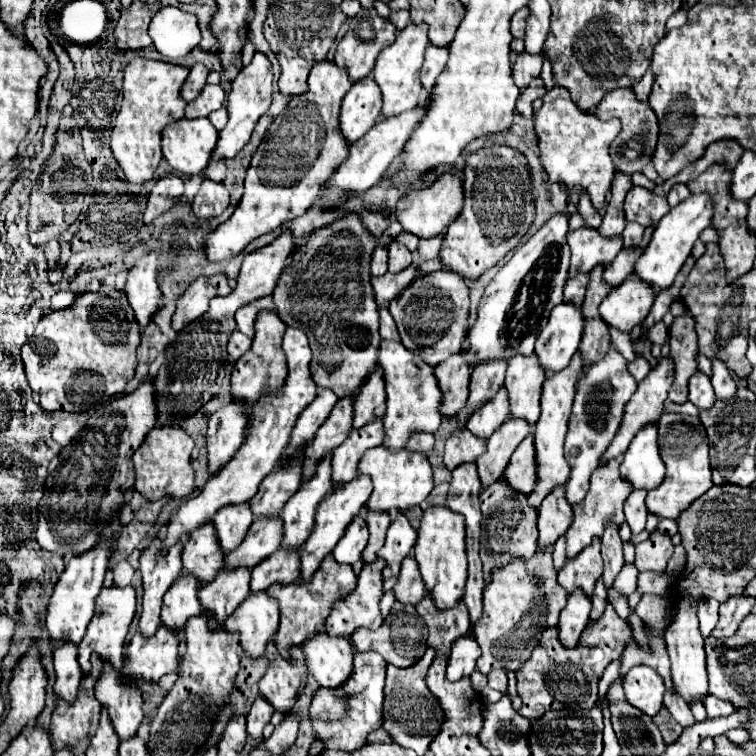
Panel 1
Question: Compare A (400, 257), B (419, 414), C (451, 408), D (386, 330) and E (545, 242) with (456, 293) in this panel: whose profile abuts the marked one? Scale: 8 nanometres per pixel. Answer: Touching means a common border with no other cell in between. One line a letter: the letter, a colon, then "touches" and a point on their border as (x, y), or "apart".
A: apart
B: touches (416, 354)
C: touches (448, 357)
D: touches (395, 323)
E: touches (467, 334)

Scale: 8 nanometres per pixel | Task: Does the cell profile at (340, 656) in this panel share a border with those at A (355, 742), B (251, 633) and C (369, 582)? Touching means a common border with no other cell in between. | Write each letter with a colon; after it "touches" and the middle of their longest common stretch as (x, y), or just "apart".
A: touches (343, 680)
B: apart
C: touches (335, 635)

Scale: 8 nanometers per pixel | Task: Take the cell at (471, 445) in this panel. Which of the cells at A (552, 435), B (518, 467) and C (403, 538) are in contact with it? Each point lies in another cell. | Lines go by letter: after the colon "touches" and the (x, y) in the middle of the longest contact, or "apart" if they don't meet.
A: apart
B: apart
C: apart

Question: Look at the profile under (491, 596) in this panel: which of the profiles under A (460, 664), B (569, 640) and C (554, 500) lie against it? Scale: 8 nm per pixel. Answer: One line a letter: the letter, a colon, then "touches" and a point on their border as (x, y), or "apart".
A: touches (479, 647)
B: touches (561, 610)
C: touches (545, 546)

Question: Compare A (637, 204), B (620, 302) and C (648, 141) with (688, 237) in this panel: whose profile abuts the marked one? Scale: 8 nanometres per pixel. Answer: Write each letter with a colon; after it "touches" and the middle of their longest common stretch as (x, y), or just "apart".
A: touches (663, 215)
B: touches (644, 281)
C: apart

